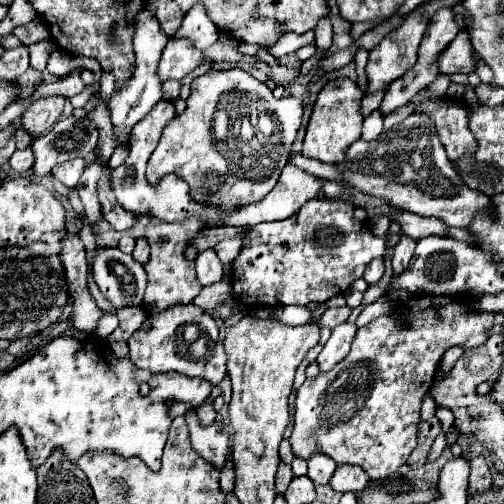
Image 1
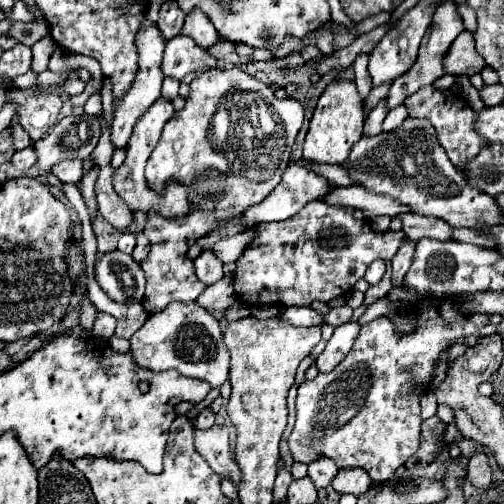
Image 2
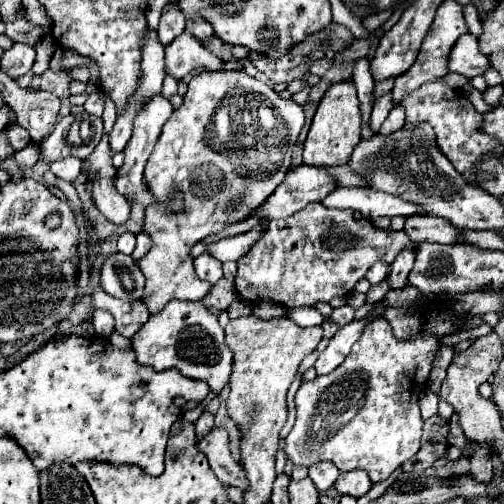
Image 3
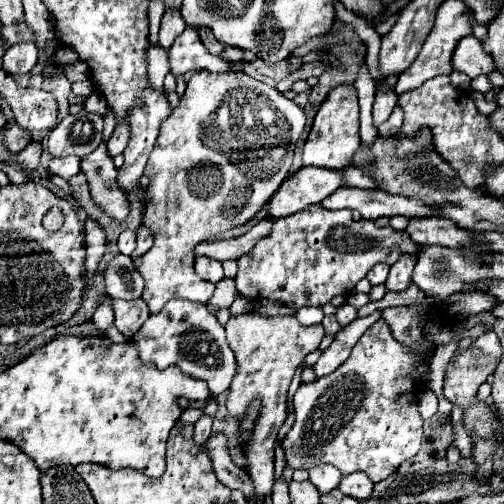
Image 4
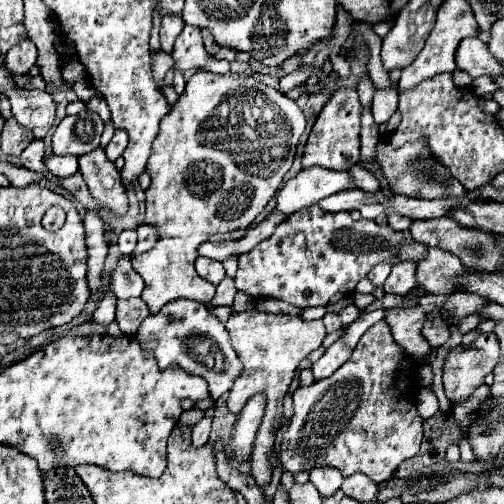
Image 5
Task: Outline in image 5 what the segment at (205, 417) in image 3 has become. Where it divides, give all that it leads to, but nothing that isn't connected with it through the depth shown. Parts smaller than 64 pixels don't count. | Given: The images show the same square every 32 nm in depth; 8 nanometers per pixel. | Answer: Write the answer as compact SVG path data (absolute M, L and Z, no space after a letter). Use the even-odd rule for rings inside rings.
M202 418L194 428L192 428L192 446L204 446L208 444L208 434L210 434L210 418Z

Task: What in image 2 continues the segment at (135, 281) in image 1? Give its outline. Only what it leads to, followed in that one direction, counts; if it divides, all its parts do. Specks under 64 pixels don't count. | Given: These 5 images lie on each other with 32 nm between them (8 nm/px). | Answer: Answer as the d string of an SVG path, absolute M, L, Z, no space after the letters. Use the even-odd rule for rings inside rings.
M114 250L114 252L108 252L104 254L98 264L96 264L96 280L100 284L100 288L114 300L122 302L126 300L128 304L134 304L134 302L142 302L142 296L144 296L144 284L146 284L146 276L140 268L140 264L136 260L132 260L132 256L120 252L120 250Z

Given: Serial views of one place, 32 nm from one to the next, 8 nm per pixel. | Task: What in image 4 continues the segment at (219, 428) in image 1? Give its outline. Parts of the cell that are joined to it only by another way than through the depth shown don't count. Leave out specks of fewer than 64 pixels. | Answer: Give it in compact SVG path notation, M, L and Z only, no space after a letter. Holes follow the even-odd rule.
M216 434L216 436L210 436L208 440L208 452L212 456L212 462L214 462L214 472L218 476L218 480L222 480L228 488L240 488L244 492L246 498L254 498L256 492L252 490L252 480L250 476L240 470L238 466L234 466L234 462L230 460L230 454L228 454L228 448L226 448L226 436L224 434Z

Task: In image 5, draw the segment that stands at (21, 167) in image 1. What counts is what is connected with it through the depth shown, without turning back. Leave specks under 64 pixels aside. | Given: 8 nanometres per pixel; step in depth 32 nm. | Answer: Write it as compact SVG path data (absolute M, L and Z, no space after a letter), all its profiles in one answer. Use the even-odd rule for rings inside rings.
M32 140L28 144L28 148L20 154L20 160L22 160L22 166L28 168L28 170L36 170L36 172L44 172L44 158L46 154L46 144L44 140Z

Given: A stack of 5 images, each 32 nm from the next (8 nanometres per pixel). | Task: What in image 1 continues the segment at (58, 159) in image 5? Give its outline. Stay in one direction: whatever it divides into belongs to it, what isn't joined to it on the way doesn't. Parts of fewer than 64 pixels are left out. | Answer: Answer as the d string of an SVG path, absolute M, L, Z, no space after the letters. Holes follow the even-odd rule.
M80 158L68 160L68 162L64 162L64 164L58 164L58 166L52 170L52 176L54 176L56 180L60 180L64 186L76 186L78 180L80 180L80 176L82 176L82 172L84 172L84 166L86 166L86 162L80 160Z

